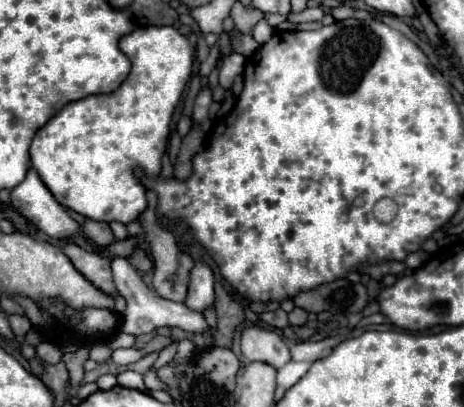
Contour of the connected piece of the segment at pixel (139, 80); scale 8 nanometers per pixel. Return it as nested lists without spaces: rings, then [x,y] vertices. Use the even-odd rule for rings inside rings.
[[[145,27],[125,35],[119,41],[119,49],[131,59],[133,67],[129,77],[113,93],[99,93],[73,101],[51,117],[33,137],[31,165],[63,207],[95,221],[119,221],[127,225],[147,207],[145,189],[139,185],[133,171],[137,167],[147,169],[147,177],[155,177],[161,171],[161,157],[165,153],[171,117],[191,77],[193,47],[175,27]]]

